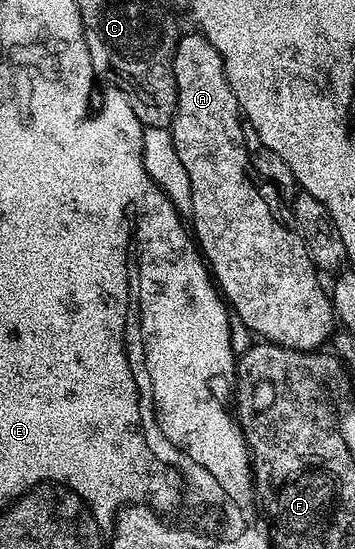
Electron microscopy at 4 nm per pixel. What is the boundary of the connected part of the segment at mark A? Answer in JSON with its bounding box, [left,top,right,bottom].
[171,32,335,350]

